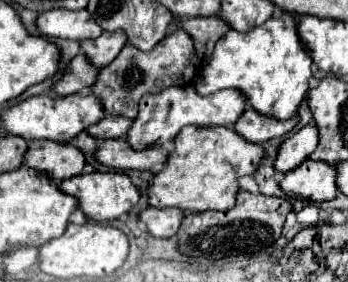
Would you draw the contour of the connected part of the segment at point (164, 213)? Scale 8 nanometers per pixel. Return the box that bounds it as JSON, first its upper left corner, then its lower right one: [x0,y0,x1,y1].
[139,207,185,237]

